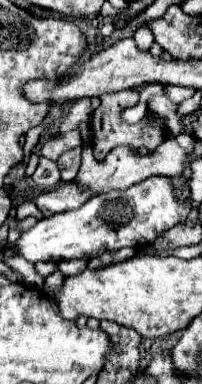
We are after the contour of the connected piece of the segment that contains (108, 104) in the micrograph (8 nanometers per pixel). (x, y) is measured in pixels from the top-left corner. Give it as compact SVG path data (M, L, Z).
M121 90L121 92L113 92L113 94L105 94L101 96L101 106L93 112L91 118L91 134L93 134L93 154L99 160L101 156L107 156L115 146L131 146L131 148L149 148L155 150L163 138L165 138L165 130L163 128L149 128L147 120L149 116L146 115L139 123L127 124L119 118L121 110L127 106L135 106L139 102L139 92L135 90Z

